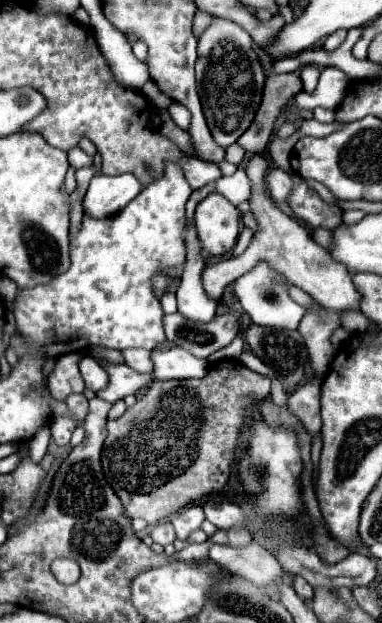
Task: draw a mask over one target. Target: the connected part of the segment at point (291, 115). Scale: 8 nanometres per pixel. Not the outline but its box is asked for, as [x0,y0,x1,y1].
[286,68,352,120]

